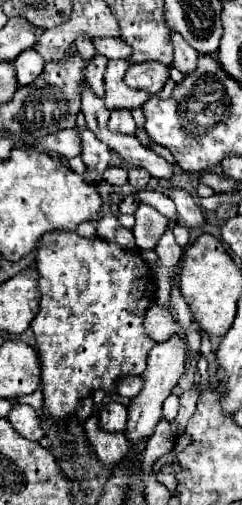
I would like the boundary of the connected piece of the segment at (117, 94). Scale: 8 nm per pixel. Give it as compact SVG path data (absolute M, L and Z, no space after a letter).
M109 60L105 70L105 104L109 110L115 108L139 108L143 106L151 96L147 92L137 92L129 86L125 86L123 76L129 68L129 60Z

